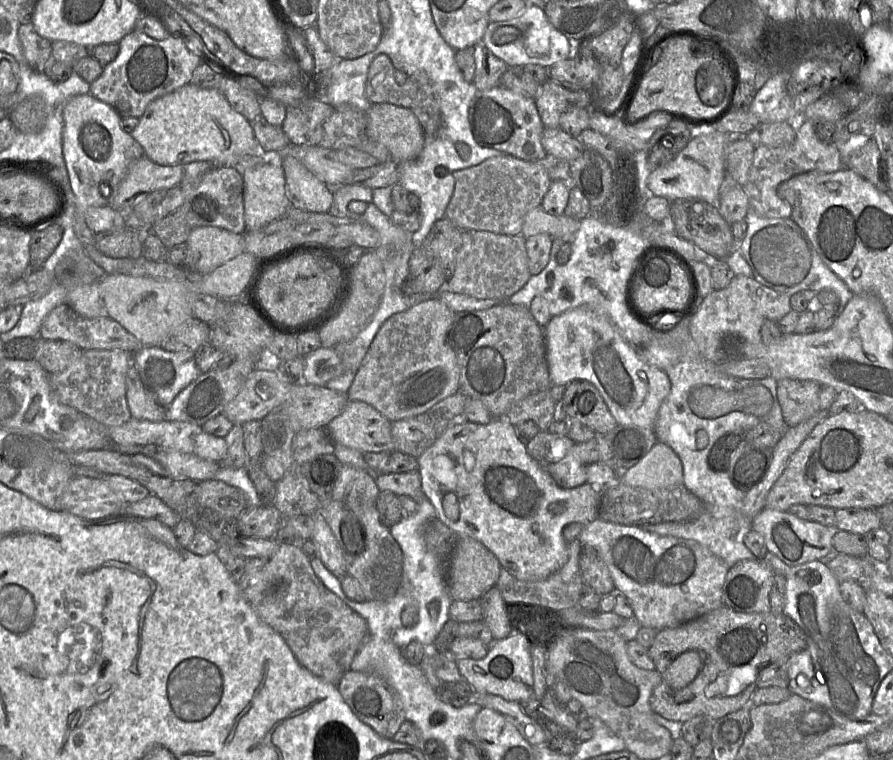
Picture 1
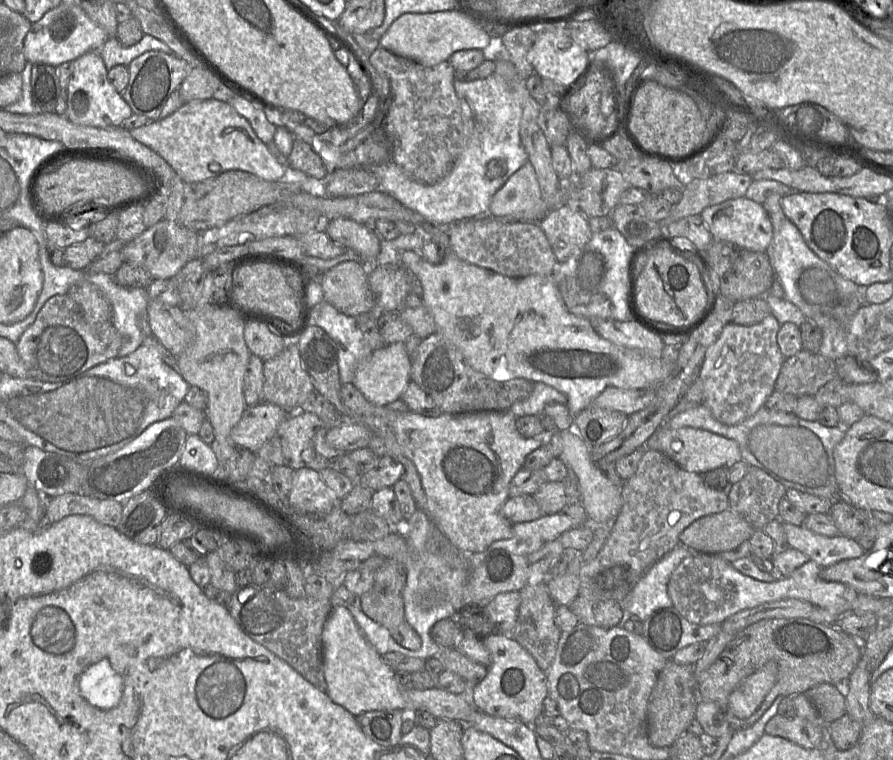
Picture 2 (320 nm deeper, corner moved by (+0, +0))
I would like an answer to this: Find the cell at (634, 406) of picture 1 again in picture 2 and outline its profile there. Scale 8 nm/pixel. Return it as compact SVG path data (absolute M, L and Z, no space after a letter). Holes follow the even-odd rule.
M665 423L658 429L660 435L660 449L681 468L689 472L703 474L704 472L714 470L719 467L732 467L735 463L742 460L738 443L734 440L727 439L710 431L696 429L691 427L683 428L666 428Z

